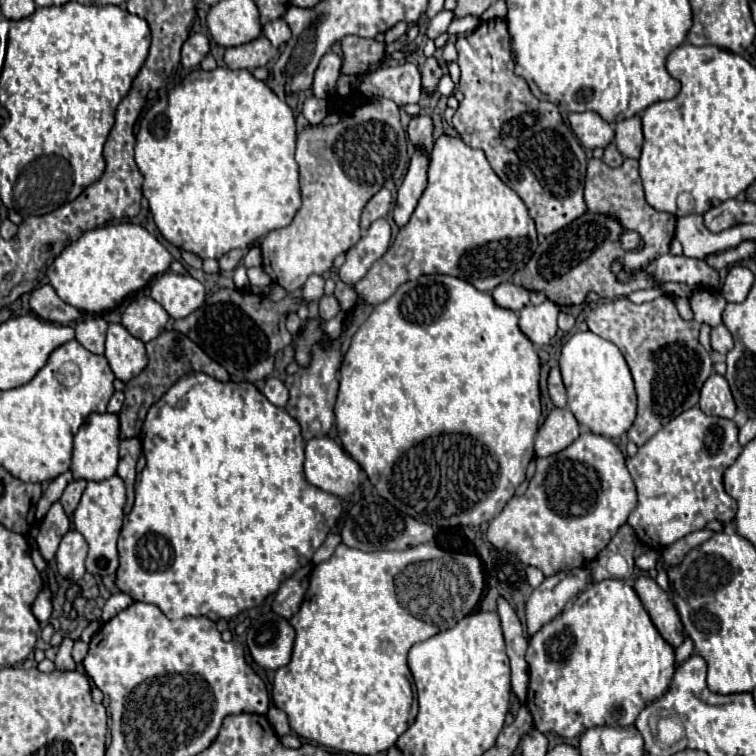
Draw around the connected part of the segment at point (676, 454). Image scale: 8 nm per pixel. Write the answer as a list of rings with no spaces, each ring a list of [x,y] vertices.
[[[692,407],[692,409],[684,411],[684,413],[680,413],[678,417],[674,417],[668,425],[664,425],[650,441],[646,441],[646,443],[638,449],[636,457],[628,457],[628,459],[626,459],[628,471],[630,471],[630,475],[632,475],[632,479],[634,479],[634,485],[636,485],[636,491],[638,491],[638,505],[636,505],[636,509],[634,509],[634,511],[630,513],[630,517],[628,517],[628,525],[634,529],[636,537],[638,537],[642,543],[646,543],[646,545],[658,549],[658,547],[668,547],[668,545],[672,545],[674,541],[686,537],[686,533],[694,533],[694,529],[704,529],[704,525],[706,525],[708,521],[718,519],[718,521],[722,521],[722,523],[730,523],[730,521],[734,519],[734,515],[736,515],[736,501],[724,491],[722,473],[724,473],[726,467],[730,467],[730,465],[736,461],[736,457],[738,457],[740,453],[742,453],[742,445],[738,443],[738,425],[736,425],[732,419],[714,417],[714,415],[704,415],[704,413],[700,411],[700,407]]]

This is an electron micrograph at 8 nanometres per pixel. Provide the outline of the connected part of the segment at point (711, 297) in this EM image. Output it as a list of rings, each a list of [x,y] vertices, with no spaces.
[[[700,289],[690,297],[690,305],[696,321],[704,321],[710,327],[722,323],[722,311],[726,307],[724,297],[716,289]]]

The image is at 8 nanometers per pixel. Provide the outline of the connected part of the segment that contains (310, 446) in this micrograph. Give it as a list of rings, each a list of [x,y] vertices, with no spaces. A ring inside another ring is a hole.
[[[314,437],[306,443],[306,481],[336,497],[350,495],[360,485],[362,469],[334,439]]]

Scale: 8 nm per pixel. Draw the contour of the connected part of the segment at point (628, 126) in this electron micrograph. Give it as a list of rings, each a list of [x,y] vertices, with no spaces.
[[[634,115],[630,119],[624,119],[616,125],[616,137],[614,137],[614,143],[618,147],[618,151],[624,155],[624,157],[630,157],[630,159],[638,159],[640,157],[640,149],[642,149],[642,123],[640,123],[640,117]]]

